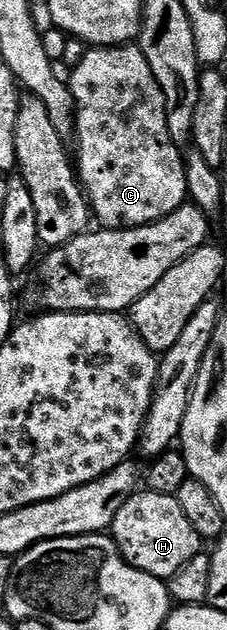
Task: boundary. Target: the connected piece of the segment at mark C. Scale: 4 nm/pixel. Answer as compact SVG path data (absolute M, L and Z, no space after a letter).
M122 44L115 48L89 47L85 51L82 62L78 62L78 66L71 69L67 85L72 92L72 110L74 113L74 141L76 140L74 167L78 173L78 179L83 187L95 223L97 220L97 225L100 228L137 228L138 226L158 222L162 218L174 214L174 210L181 208L189 199L182 148L181 145L174 142L174 138L170 138L170 130L166 126L166 106L162 98L162 90L158 86L158 78L154 78L154 70L150 70L150 62L146 62L140 47L132 44Z

